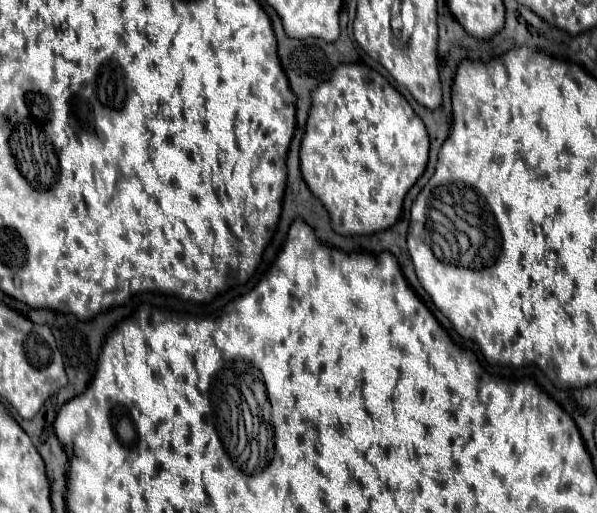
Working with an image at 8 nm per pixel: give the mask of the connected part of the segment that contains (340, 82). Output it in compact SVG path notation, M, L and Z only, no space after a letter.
M363 63L339 65L333 77L313 91L313 105L301 141L301 175L327 209L331 227L339 235L371 235L389 229L401 213L407 191L425 171L427 153L429 137L423 121L407 99L375 69Z

